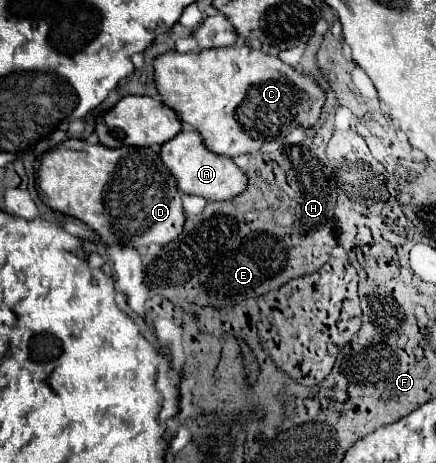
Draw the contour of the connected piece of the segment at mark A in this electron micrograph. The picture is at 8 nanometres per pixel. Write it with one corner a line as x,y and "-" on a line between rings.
188,130
176,134
172,140
162,144
160,148
160,160
176,178
176,186
182,194
192,194
192,196
202,196
210,202
220,202
220,200
230,200
244,192
248,178
238,170
238,166
232,162
232,158
218,156
206,150
202,138
198,132

